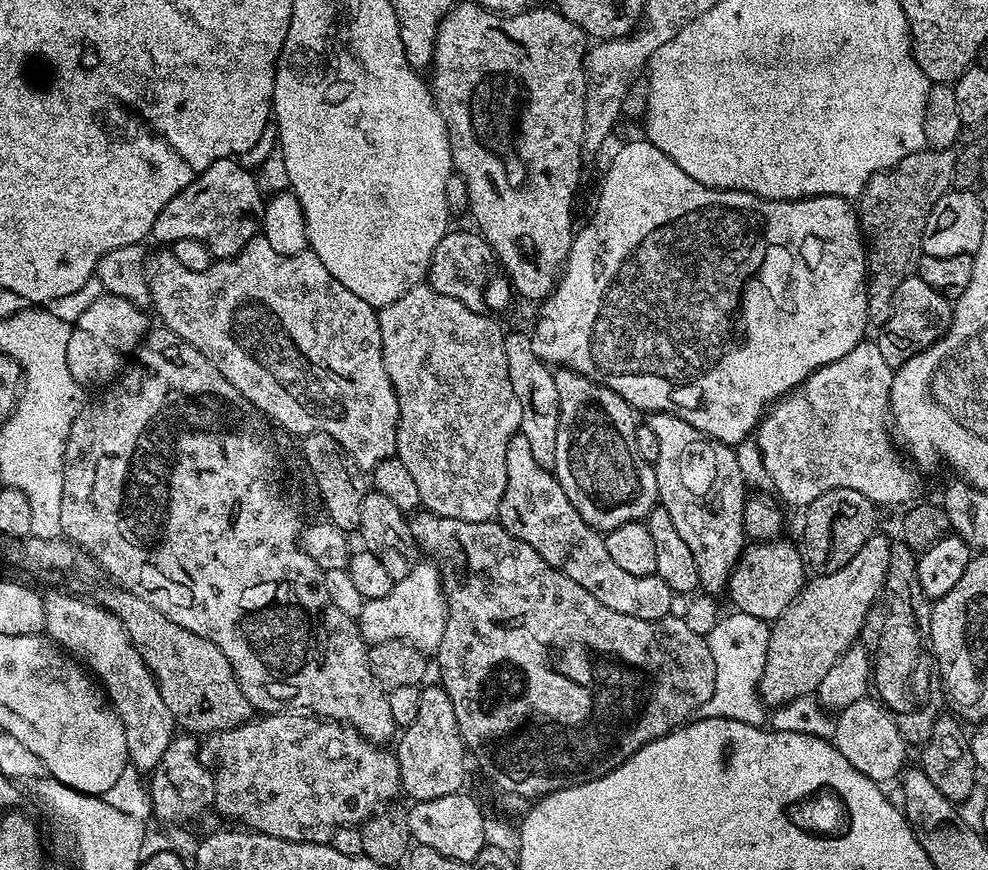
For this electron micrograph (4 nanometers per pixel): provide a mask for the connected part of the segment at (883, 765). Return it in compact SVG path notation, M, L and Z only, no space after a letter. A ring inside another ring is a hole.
M867 696L841 709L835 719L832 743L856 770L879 784L899 777L906 762L906 744L893 715L882 704Z

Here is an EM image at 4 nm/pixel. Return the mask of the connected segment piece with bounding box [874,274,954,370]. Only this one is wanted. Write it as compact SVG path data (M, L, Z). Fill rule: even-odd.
M919 274L906 277L902 286L894 290L890 318L879 333L881 336L874 340L882 350L882 358L886 358L886 362L895 370L918 353L926 351L935 340L942 340L952 324L953 307L949 297L934 290L934 286L926 286Z

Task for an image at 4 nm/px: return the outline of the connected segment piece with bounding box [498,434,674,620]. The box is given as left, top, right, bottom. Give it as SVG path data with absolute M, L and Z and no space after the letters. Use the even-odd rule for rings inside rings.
M521 434L512 436L510 446L506 446L506 490L502 494L498 522L519 540L534 546L546 562L572 576L612 610L643 620L660 620L671 613L674 594L670 586L658 575L626 574L626 570L615 564L604 545L604 536L578 514L555 475L534 458L530 438Z

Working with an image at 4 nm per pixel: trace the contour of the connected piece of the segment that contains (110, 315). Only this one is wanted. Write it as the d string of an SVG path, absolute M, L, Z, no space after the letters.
M105 293L90 304L73 325L67 343L67 365L72 379L80 387L109 385L125 367L125 360L135 353L150 328L147 316L129 297Z

